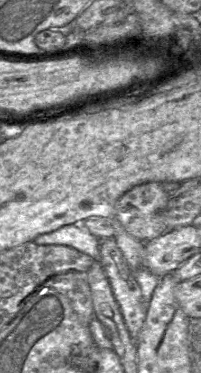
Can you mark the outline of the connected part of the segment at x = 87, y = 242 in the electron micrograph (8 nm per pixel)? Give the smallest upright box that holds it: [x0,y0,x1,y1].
[33,224,100,260]

